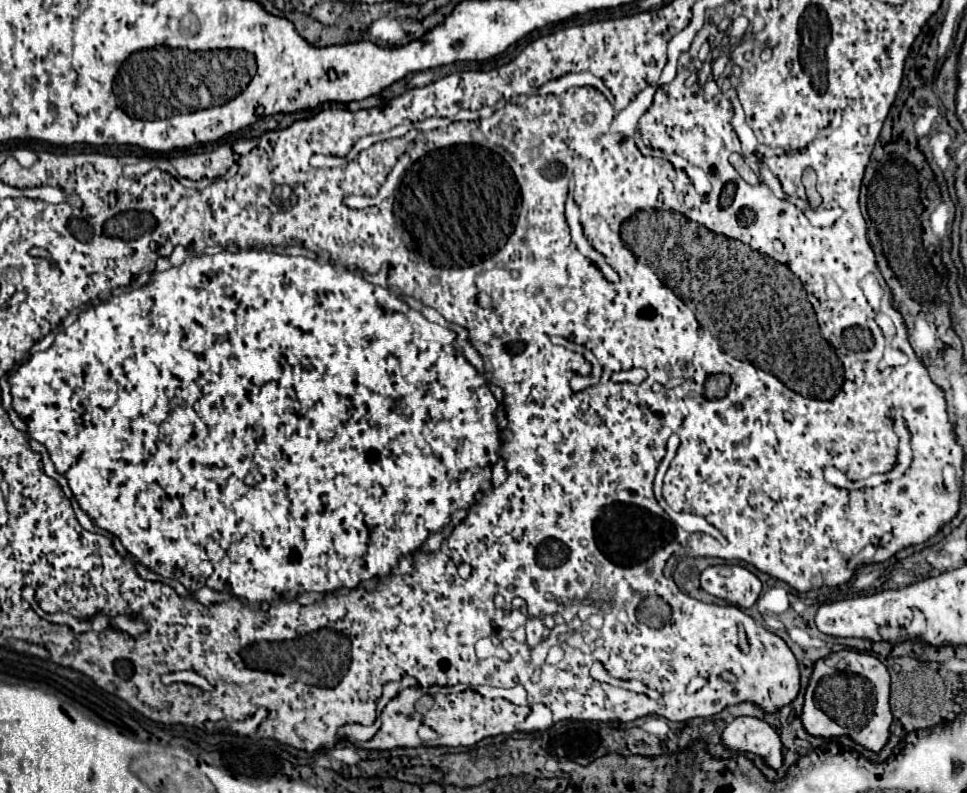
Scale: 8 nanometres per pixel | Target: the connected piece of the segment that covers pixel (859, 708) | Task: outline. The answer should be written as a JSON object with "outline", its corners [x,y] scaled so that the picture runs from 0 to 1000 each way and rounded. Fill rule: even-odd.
{"outline":[[[872,818],[868,821],[866,844],[845,834],[832,871],[830,917],[843,929],[878,927],[901,947],[911,947],[919,934],[919,917],[923,909],[919,894],[919,846],[901,823]]]}

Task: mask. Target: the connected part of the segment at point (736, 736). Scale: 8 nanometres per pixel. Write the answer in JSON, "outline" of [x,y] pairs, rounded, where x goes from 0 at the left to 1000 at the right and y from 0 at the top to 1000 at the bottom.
{"outline":[[[760,907],[756,919],[750,919],[748,937],[764,950],[777,947],[787,952],[799,970],[808,967],[810,939],[806,926],[787,907]]]}

